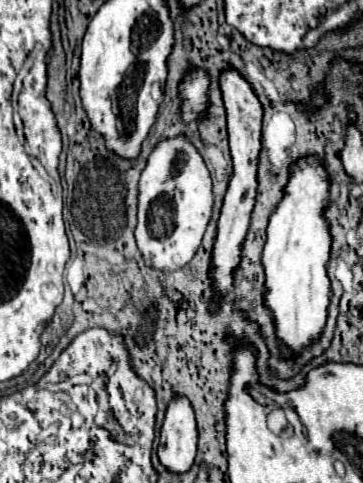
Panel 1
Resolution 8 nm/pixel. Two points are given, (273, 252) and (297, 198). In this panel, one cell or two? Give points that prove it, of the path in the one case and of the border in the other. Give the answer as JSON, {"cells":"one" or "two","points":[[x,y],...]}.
{"cells":"one","points":[[287,225]]}

